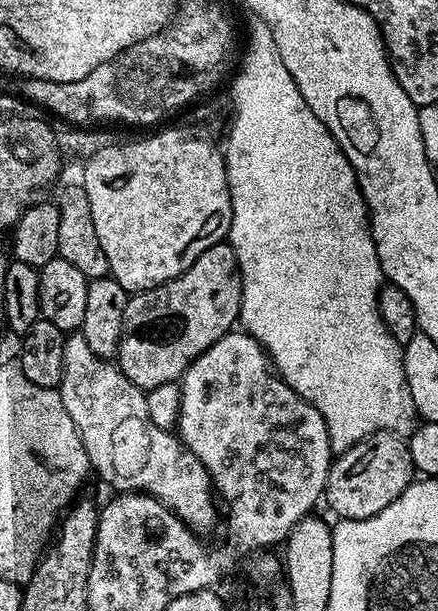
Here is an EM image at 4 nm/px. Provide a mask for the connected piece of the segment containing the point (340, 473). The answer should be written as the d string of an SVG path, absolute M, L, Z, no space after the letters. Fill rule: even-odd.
M381 430L378 434L368 434L334 457L329 464L323 502L337 513L338 519L363 520L383 512L383 508L398 498L414 478L408 441L400 434Z

